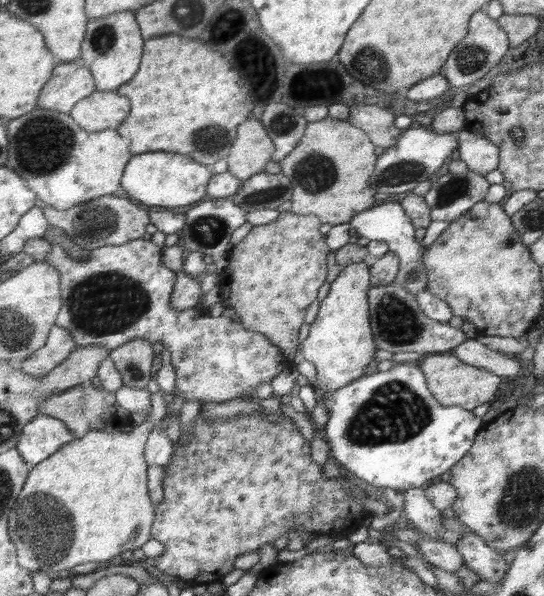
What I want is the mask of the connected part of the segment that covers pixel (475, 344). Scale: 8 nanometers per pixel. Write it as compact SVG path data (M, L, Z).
M479 338L468 339L455 346L450 352L466 364L489 370L506 378L512 378L512 374L516 374L522 366L522 360L516 355L496 352L482 343Z

